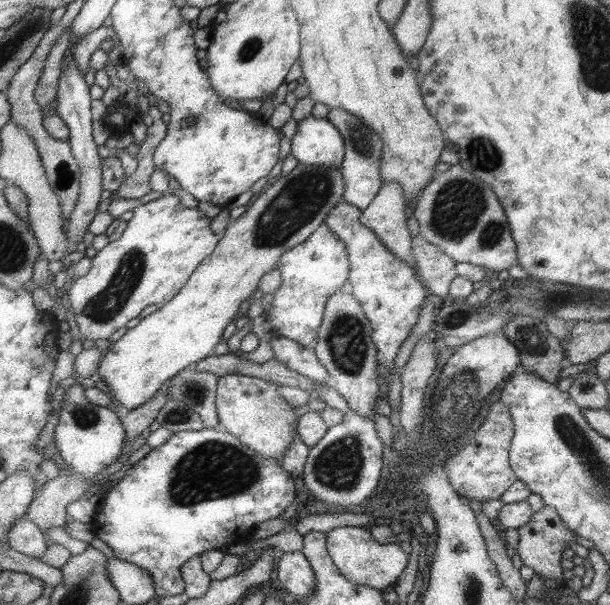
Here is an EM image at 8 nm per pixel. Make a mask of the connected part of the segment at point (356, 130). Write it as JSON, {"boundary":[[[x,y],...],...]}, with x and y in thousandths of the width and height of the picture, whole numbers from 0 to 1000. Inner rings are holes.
{"boundary":[[[546,177],[539,180],[534,193],[556,215],[566,235],[564,263],[557,271],[562,294],[567,298],[564,331],[595,349],[613,332],[615,324],[618,324],[621,312],[630,302],[626,278],[623,276],[626,255],[631,253],[628,235],[625,235],[625,228],[618,221],[611,221],[611,213],[597,207],[592,197],[587,197],[566,180]]]}

